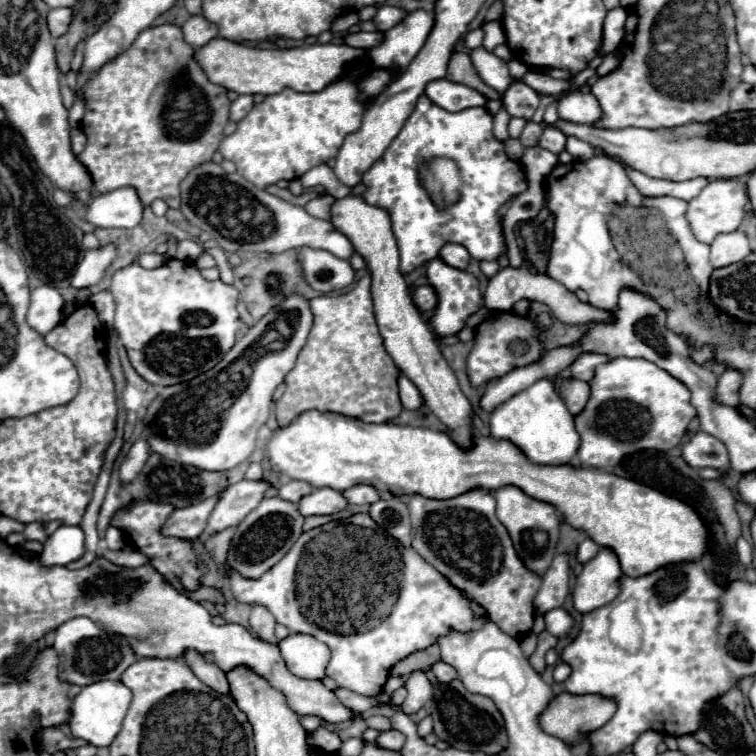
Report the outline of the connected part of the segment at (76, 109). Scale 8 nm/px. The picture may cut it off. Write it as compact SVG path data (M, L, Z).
M77 99L77 101L73 103L73 107L69 109L69 123L71 123L71 127L77 127L77 125L81 123L83 113L85 113L85 107L83 107L83 103Z

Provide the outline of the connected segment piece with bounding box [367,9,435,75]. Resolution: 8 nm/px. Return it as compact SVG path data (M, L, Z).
M417 9L407 13L407 17L385 33L385 39L379 47L369 49L371 67L391 67L399 73L409 65L409 61L419 53L425 39L433 29L433 13Z

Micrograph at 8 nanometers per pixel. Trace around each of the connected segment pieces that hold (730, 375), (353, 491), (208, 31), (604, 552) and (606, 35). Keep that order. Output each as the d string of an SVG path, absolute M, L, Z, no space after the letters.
M727 369L715 389L715 399L727 407L737 407L739 401L739 385L741 385L741 373L735 369Z
M355 485L345 491L345 497L353 505L363 505L363 503L375 503L379 501L379 493L371 485Z
M193 15L189 17L185 23L183 23L183 35L185 35L185 41L199 49L203 47L205 43L209 43L211 39L217 37L217 29L215 25L211 25L211 21L207 21L203 15Z
M601 547L577 577L573 589L575 609L589 613L611 603L619 595L619 577L623 577L623 571L617 555L609 547Z
M617 7L611 9L605 17L605 25L603 25L603 47L601 47L601 55L607 55L611 51L615 51L623 39L623 29L625 29L625 21L627 21L627 9Z

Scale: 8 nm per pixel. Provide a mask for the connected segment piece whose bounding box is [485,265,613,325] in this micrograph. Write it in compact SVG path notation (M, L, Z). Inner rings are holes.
M523 265L521 269L513 269L513 267L505 267L501 269L493 279L489 279L487 291L485 291L485 305L489 309L497 309L497 311L511 311L513 305L519 299L529 299L529 301L541 301L545 305L551 307L553 317L565 325L597 325L597 323L611 323L613 321L613 313L605 311L605 309L597 309L589 303L583 303L575 297L575 293L567 291L563 285L559 285L555 279L547 277L547 275L531 275L527 265Z

